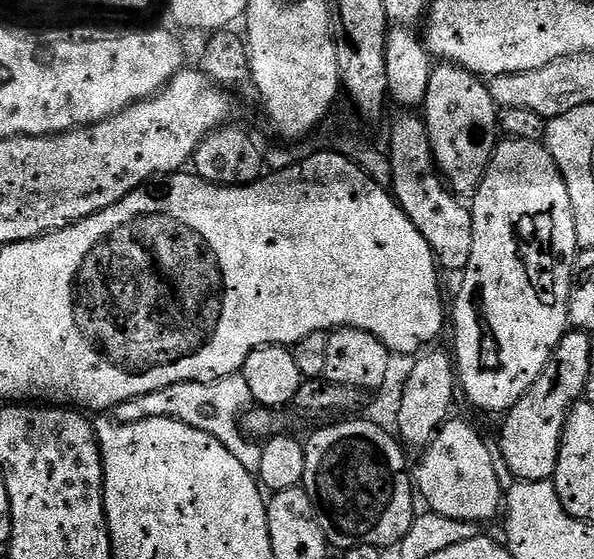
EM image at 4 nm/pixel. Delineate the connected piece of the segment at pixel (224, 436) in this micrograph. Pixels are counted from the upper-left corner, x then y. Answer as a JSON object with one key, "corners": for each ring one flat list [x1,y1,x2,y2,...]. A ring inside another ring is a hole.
{"corners":[[237,374,205,384,178,382,174,386,166,386,162,390,154,390,138,398,130,398,114,409,114,419,118,424,133,424,146,418,181,420,186,422,186,426,194,426,194,430,202,430,218,438,218,442,222,442,222,446,226,446,226,450,230,450,230,454,234,454,234,458,238,458,238,462,242,462,248,472,255,474,262,462,262,447,255,439,249,438,242,427,242,421,253,404,246,378]]}

